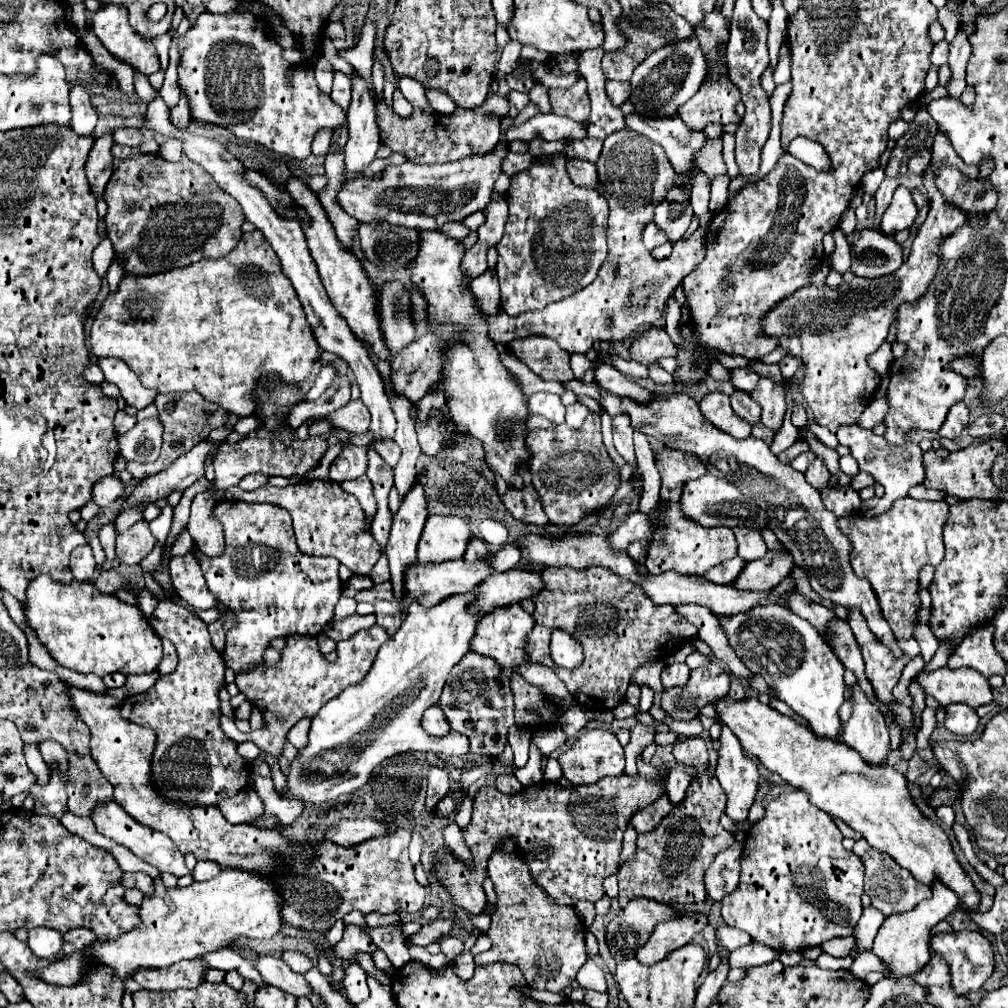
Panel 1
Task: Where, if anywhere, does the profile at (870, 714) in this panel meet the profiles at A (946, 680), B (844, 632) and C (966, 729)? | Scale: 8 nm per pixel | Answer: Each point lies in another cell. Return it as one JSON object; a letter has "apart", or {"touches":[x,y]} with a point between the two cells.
{"A":"apart","B":{"touches":[866,694]},"C":"apart"}

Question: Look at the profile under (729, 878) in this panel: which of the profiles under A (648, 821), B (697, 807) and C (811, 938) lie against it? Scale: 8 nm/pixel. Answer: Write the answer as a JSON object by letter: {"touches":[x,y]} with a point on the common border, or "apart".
{"A":"apart","B":{"touches":[710,864]},"C":{"touches":[739,876]}}

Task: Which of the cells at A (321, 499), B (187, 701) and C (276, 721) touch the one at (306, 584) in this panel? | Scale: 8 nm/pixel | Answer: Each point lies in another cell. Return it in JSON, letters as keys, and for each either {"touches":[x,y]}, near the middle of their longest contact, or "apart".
{"A":{"touches":[291,524]},"B":{"touches":[222,661]},"C":{"touches":[301,634]}}

